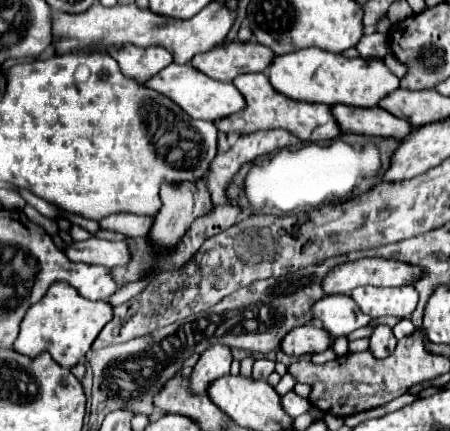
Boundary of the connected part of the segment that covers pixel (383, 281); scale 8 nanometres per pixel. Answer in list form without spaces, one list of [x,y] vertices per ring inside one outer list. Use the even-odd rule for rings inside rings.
[[[362,258],[334,268],[324,278],[324,292],[346,294],[358,286],[412,286],[424,276],[420,266],[386,258]]]

